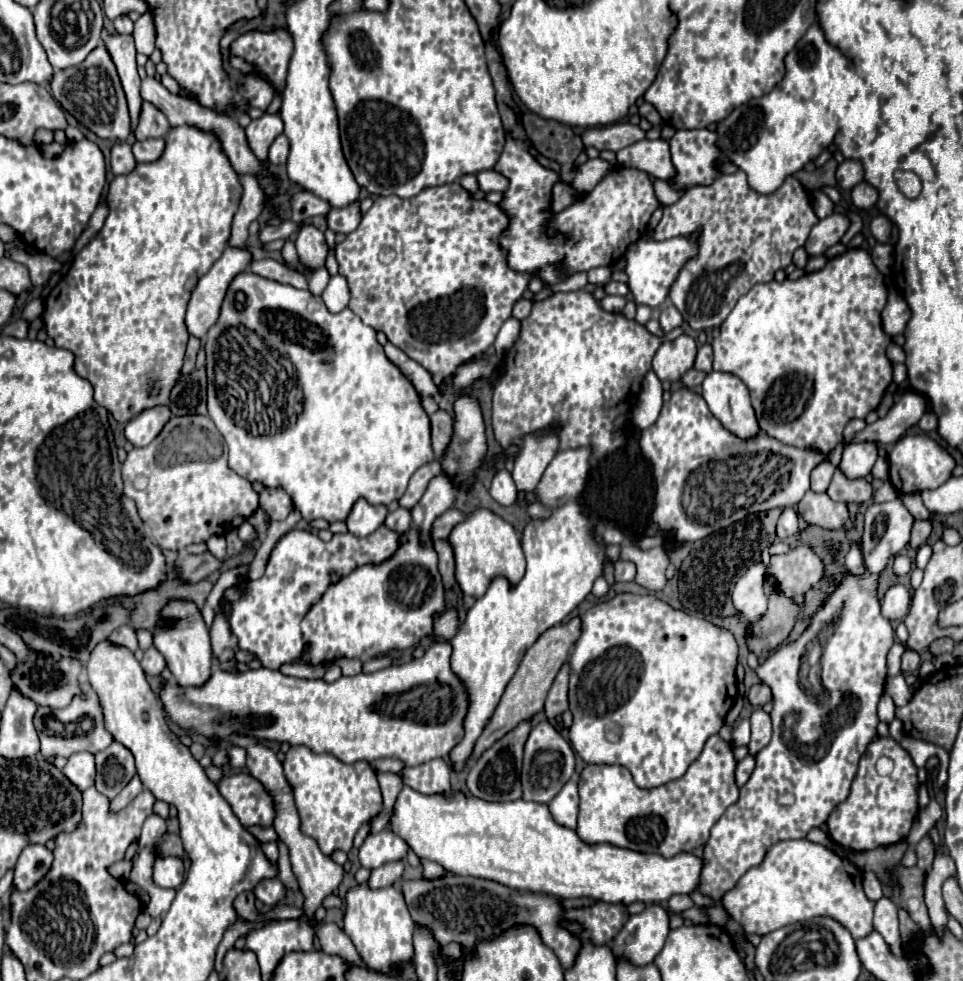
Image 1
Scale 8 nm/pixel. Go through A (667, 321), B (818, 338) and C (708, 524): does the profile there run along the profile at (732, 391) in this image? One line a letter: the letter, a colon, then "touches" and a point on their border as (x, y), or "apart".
A: apart
B: touches (748, 392)
C: touches (722, 423)

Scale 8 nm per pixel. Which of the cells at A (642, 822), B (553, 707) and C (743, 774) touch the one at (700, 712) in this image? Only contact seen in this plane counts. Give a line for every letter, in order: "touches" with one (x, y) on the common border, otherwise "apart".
A: touches (666, 781)
B: touches (568, 684)
C: apart

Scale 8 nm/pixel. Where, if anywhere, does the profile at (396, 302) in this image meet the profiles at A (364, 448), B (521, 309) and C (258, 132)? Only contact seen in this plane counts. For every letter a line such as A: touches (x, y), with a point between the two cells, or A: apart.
A: touches (361, 319)
B: touches (513, 306)
C: apart

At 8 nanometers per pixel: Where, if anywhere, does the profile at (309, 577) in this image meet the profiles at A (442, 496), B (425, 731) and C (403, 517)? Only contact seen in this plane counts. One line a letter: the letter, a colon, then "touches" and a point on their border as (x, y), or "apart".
A: touches (335, 583)
B: touches (271, 669)
C: touches (392, 529)

